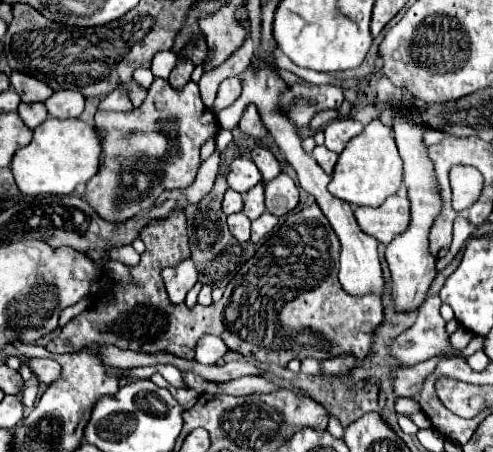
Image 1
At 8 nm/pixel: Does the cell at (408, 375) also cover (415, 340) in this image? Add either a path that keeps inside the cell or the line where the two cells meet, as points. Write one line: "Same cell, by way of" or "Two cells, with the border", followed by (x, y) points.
Two cells, with the border (399, 363), (405, 365), (414, 365), (419, 364), (420, 362), (425, 362), (430, 358), (442, 358)

